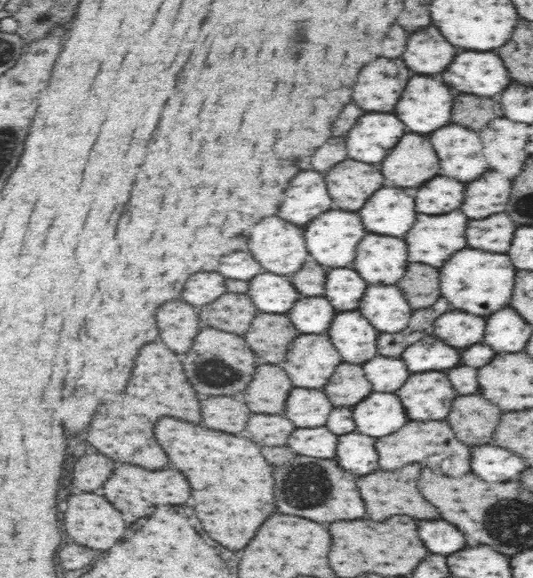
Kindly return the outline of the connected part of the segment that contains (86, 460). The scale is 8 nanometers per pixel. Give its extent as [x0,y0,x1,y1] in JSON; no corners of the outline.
[73,454,113,492]

